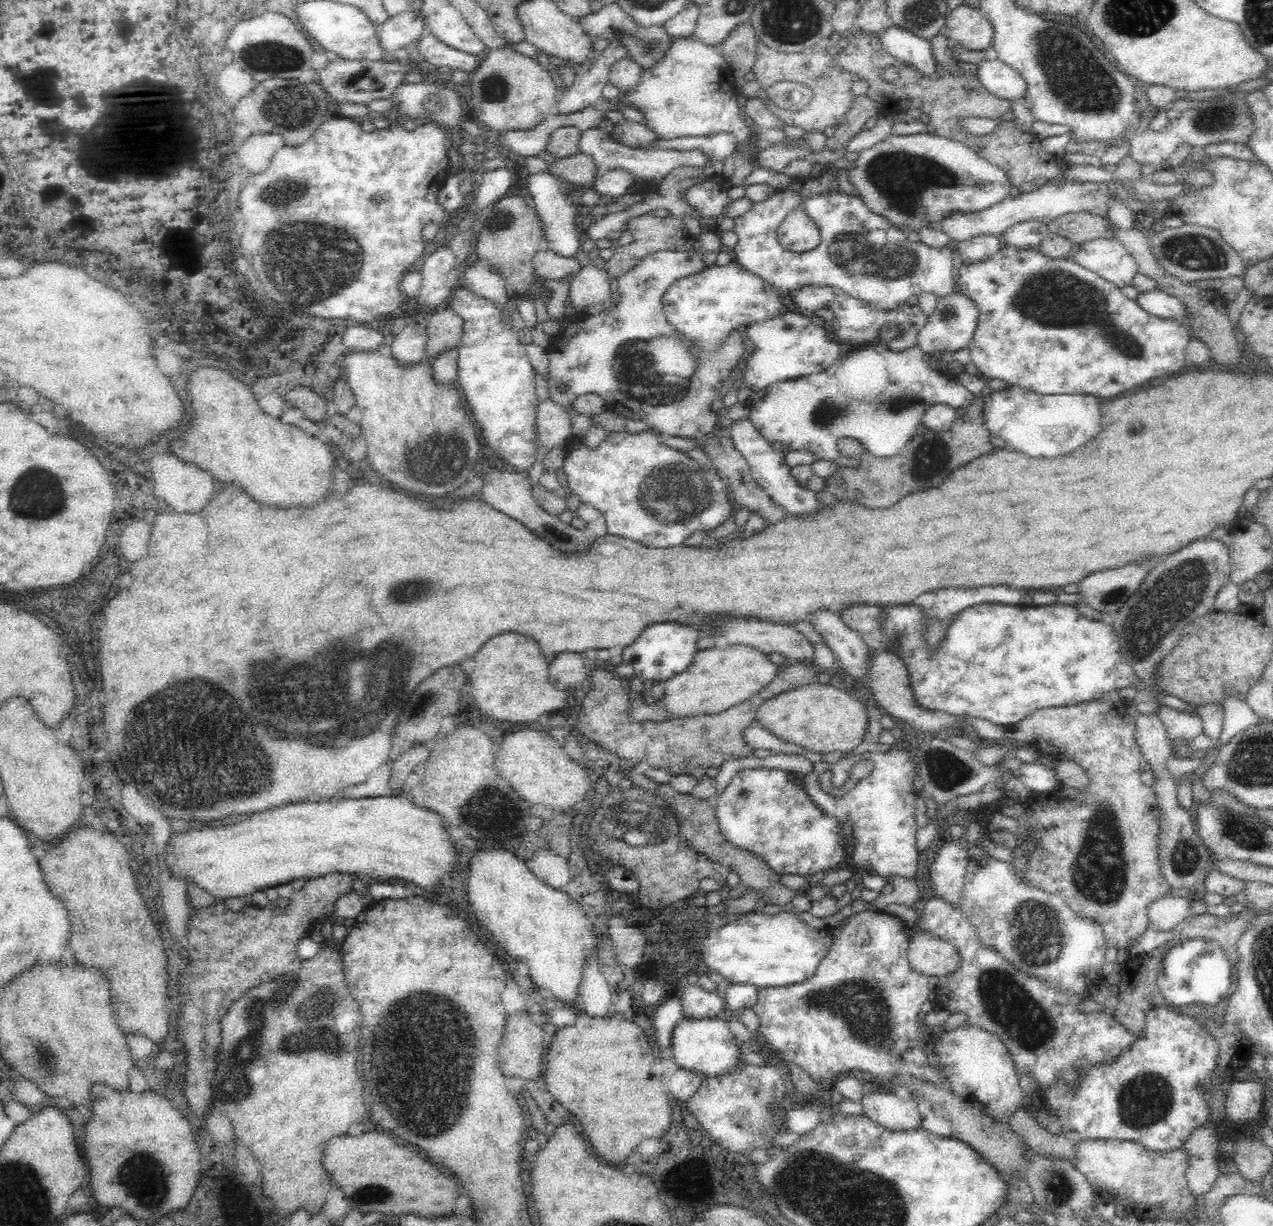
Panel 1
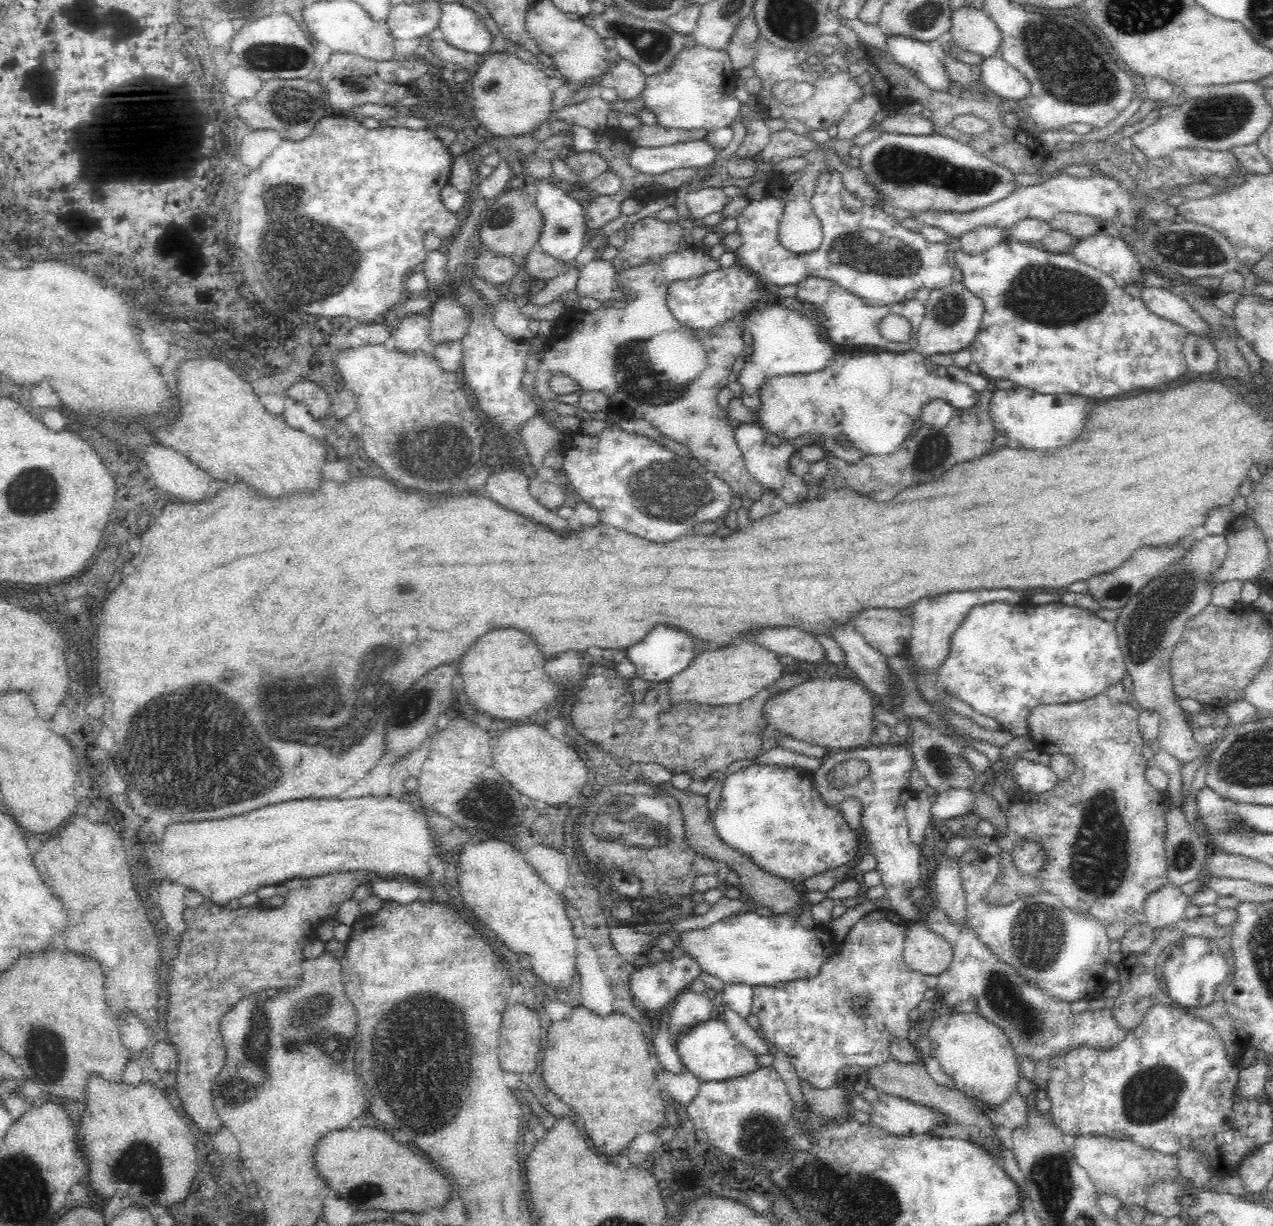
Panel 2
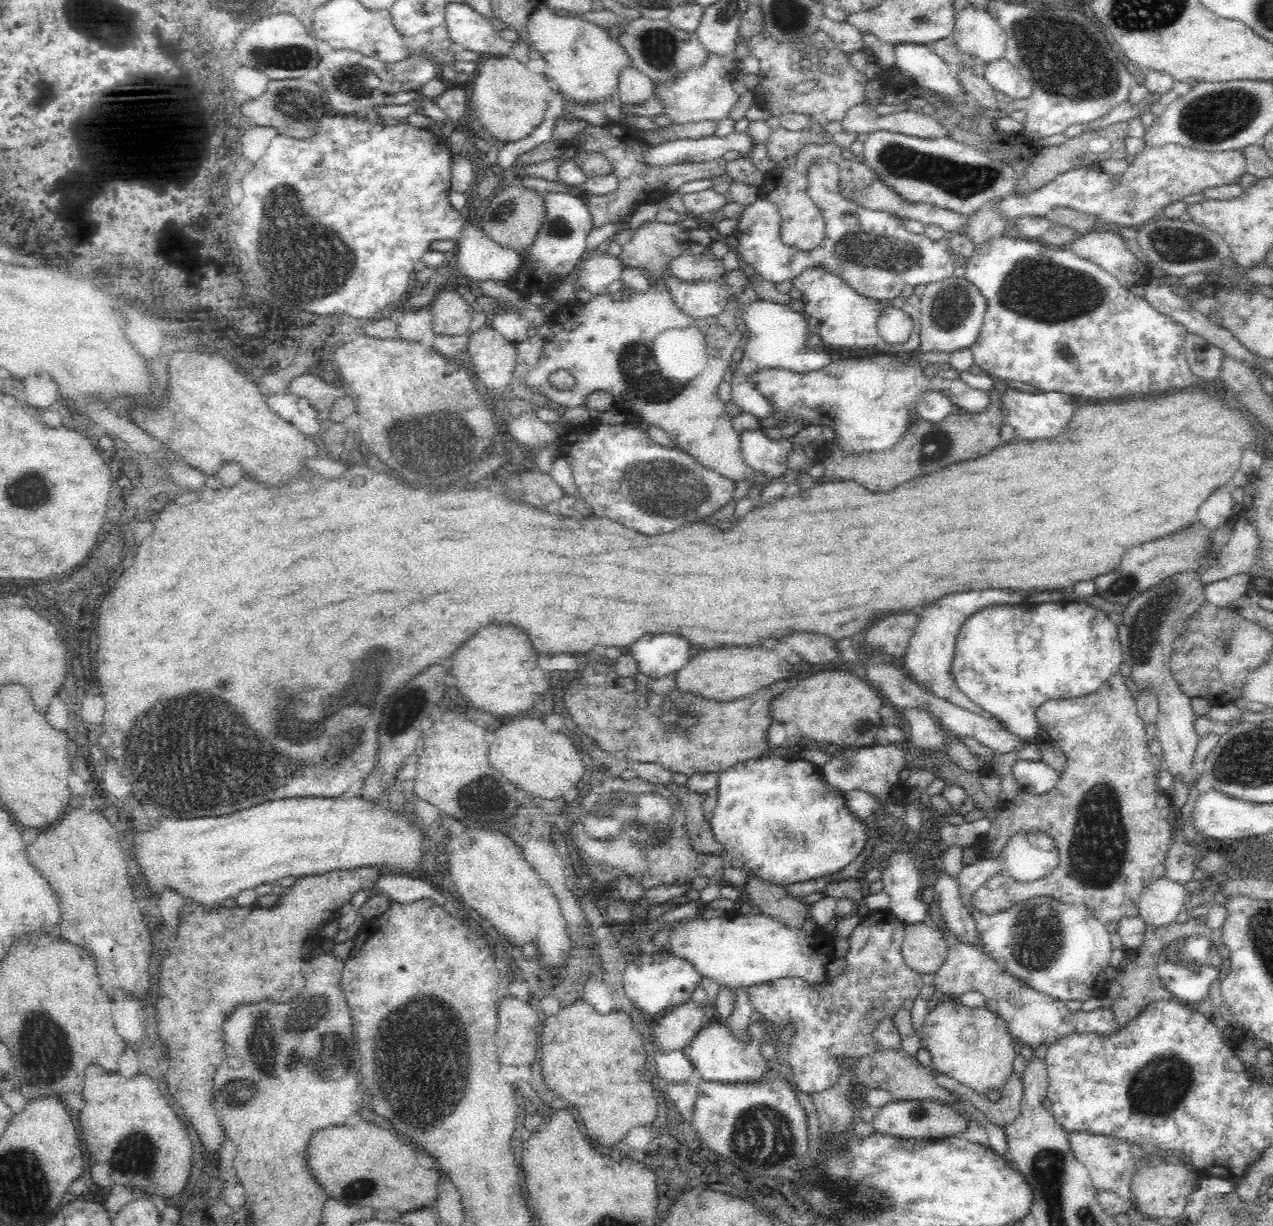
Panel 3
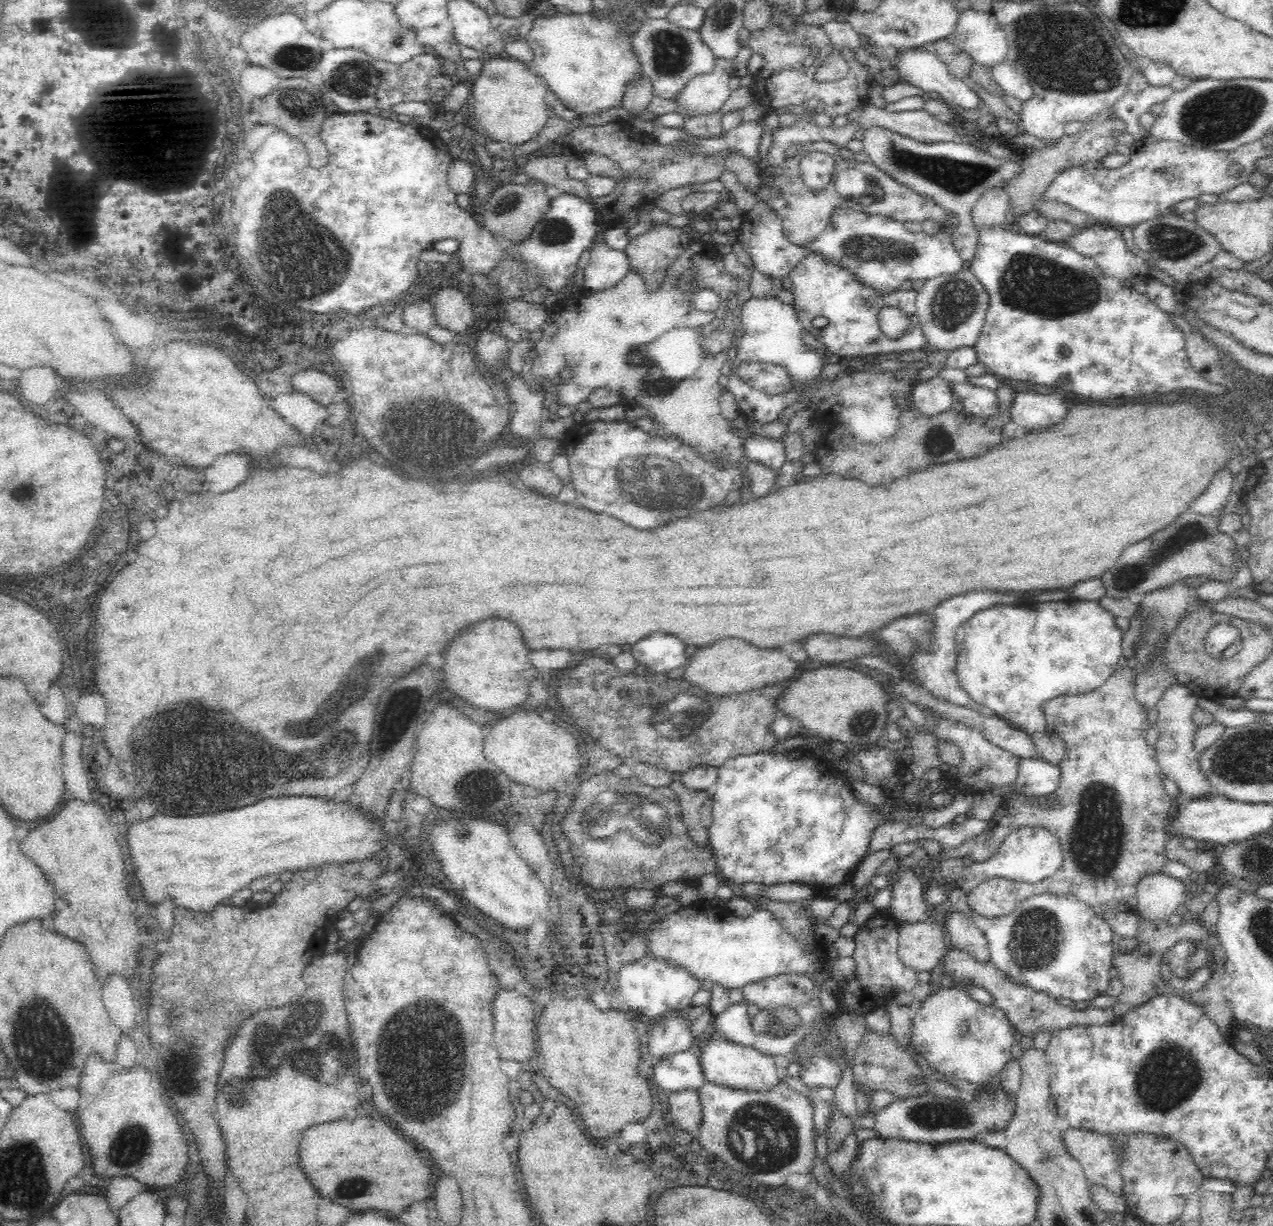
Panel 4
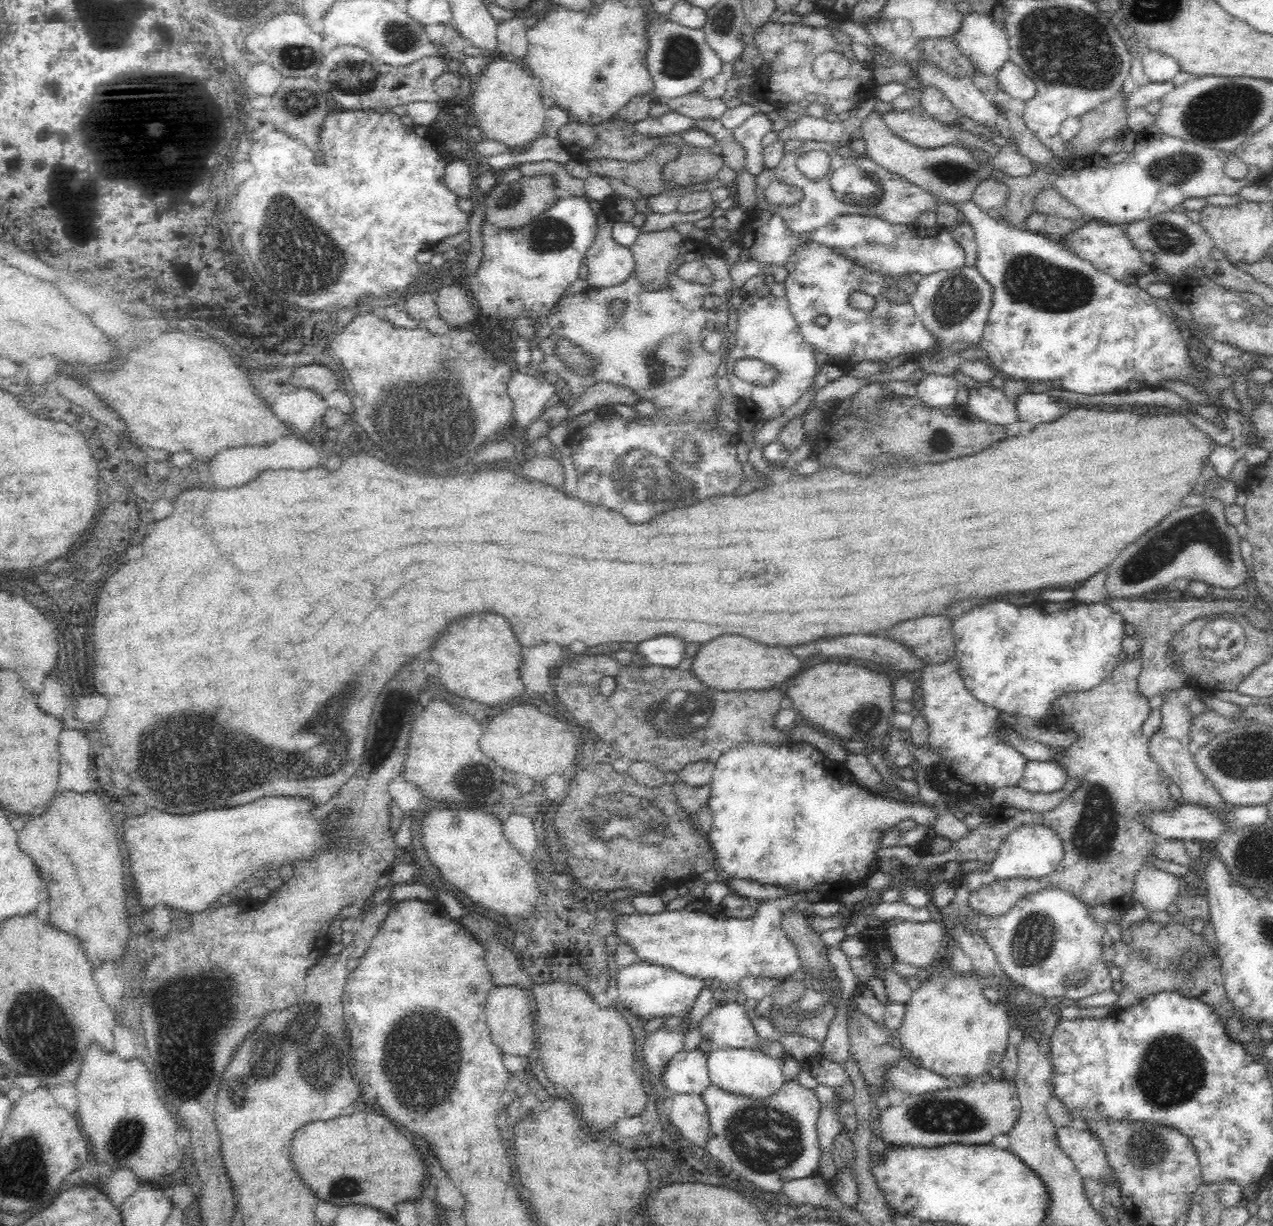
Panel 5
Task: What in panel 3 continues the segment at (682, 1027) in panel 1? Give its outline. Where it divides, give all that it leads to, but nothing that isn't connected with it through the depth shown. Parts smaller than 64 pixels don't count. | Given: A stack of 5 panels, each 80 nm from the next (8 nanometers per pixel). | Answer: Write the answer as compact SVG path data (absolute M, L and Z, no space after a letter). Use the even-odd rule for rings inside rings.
M717 1020L705 1023L700 1030L698 1030L696 1036L692 1038L690 1044L684 1048L682 1054L687 1058L687 1060L694 1063L694 1067L697 1070L697 1078L704 1081L714 1081L721 1082L724 1084L762 1084L762 1082L768 1081L768 1076L770 1076L770 1066L768 1062L762 1056L762 1050L760 1050L760 1044L764 1037L766 1036L767 1024L764 1021L760 1023L752 1023L748 1025L748 1035L750 1035L751 1041L749 1043L739 1042L737 1038L734 1038L727 1028L722 1025L722 1022Z

